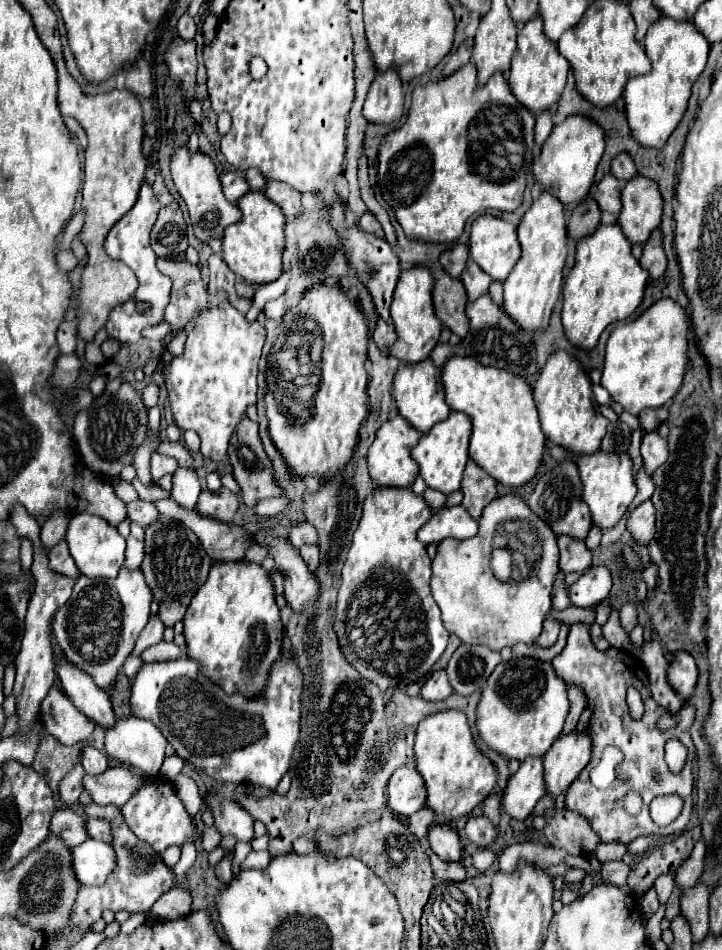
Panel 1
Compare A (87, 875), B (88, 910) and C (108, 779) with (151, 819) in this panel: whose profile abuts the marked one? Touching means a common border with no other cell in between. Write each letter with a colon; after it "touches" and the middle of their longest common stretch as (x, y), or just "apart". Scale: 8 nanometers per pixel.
A: apart
B: touches (135, 835)
C: touches (136, 792)

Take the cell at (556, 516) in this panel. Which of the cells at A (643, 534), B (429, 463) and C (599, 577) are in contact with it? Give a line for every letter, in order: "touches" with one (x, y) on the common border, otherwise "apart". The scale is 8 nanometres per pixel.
A: apart
B: apart
C: apart

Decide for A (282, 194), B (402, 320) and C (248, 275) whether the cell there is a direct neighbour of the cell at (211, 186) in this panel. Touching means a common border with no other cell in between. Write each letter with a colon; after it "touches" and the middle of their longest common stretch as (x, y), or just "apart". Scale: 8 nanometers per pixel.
A: apart
B: apart
C: touches (234, 222)

